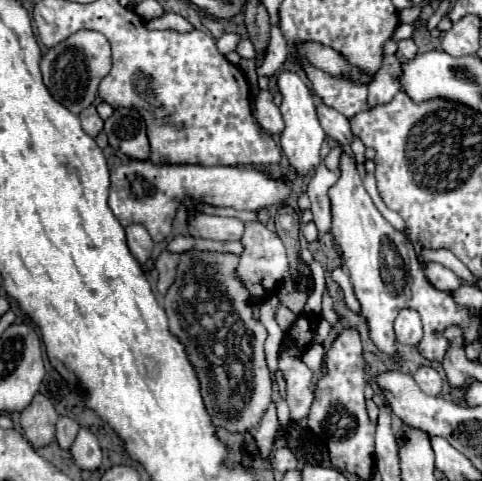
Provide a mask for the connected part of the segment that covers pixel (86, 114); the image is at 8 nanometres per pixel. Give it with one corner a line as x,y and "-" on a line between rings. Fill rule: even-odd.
89,106
87,110
83,110
83,112
79,114
79,118
81,118
83,130
85,130
91,138
97,138
97,134
103,130
103,120
99,118
95,106

